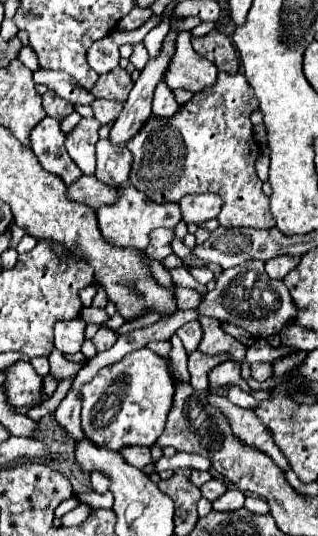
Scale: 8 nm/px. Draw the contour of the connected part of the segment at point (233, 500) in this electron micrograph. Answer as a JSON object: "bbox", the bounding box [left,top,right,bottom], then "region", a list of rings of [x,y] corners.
{"bbox":[212,488,244,512],"region":[[[228,488],[218,500],[212,502],[214,510],[220,512],[230,512],[230,510],[238,510],[244,506],[244,494],[238,488]]]}

